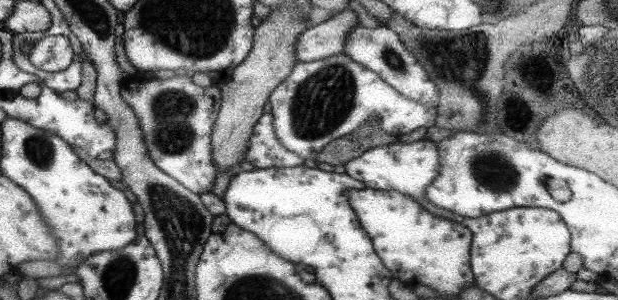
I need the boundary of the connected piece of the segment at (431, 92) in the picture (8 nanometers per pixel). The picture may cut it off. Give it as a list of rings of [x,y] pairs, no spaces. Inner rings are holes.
[[[360,24],[355,25],[343,42],[342,53],[354,63],[370,69],[385,81],[396,93],[407,97],[422,105],[431,105],[437,109],[439,91],[431,82],[429,75],[422,71],[421,65],[412,57],[404,47],[399,35],[386,25],[380,24],[377,28],[365,28]]]

